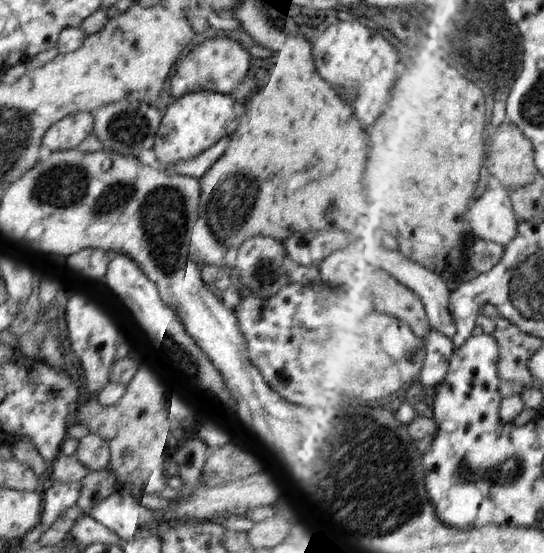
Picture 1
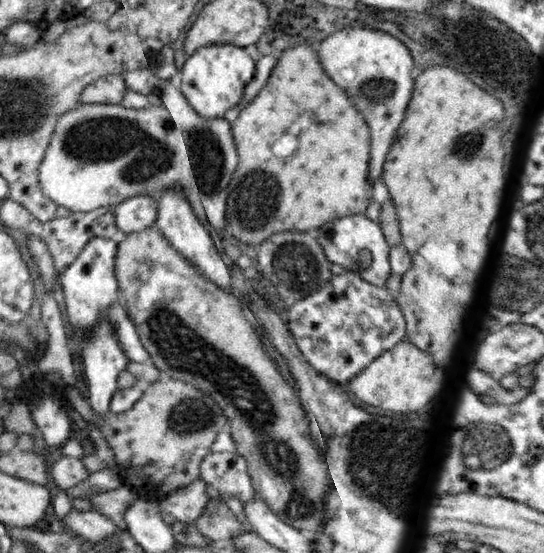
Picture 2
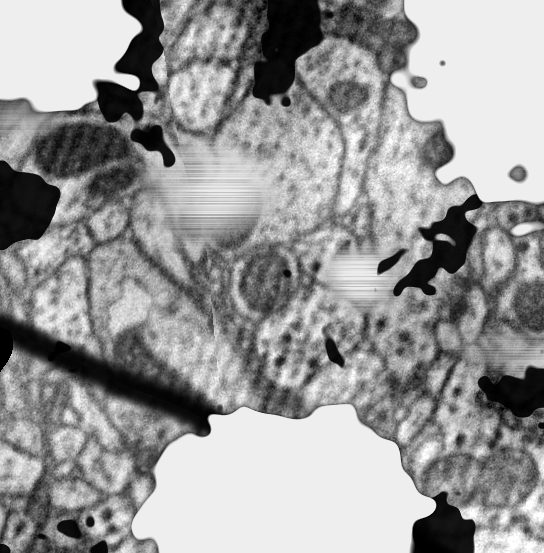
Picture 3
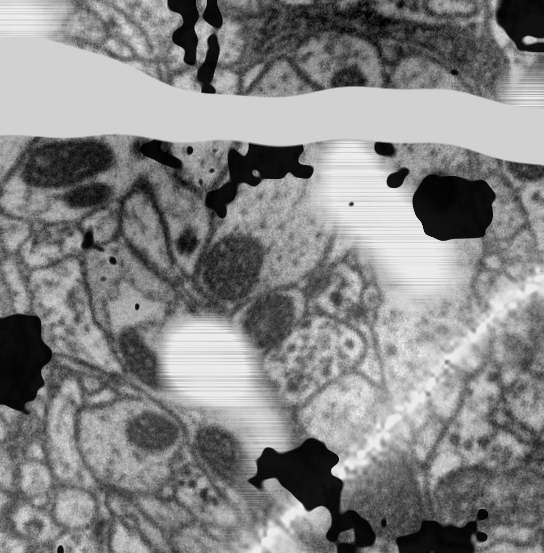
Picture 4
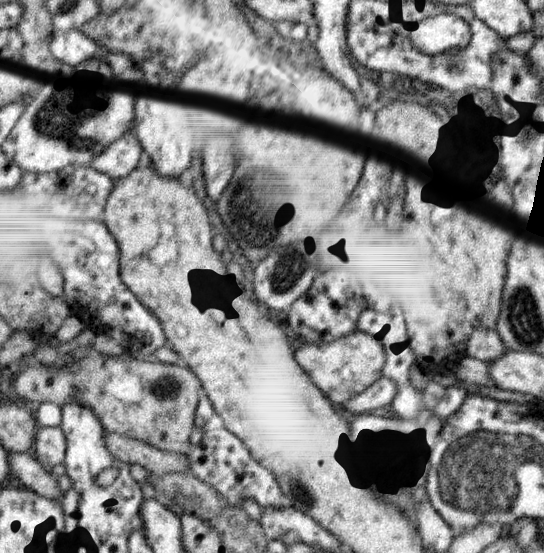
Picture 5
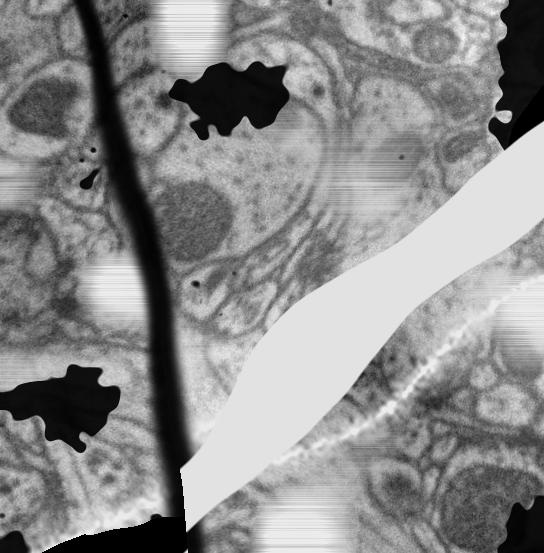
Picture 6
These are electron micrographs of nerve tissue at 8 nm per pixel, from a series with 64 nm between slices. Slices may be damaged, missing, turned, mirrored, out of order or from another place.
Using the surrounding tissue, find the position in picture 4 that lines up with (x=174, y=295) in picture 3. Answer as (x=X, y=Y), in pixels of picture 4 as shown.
(x=171, y=306)

